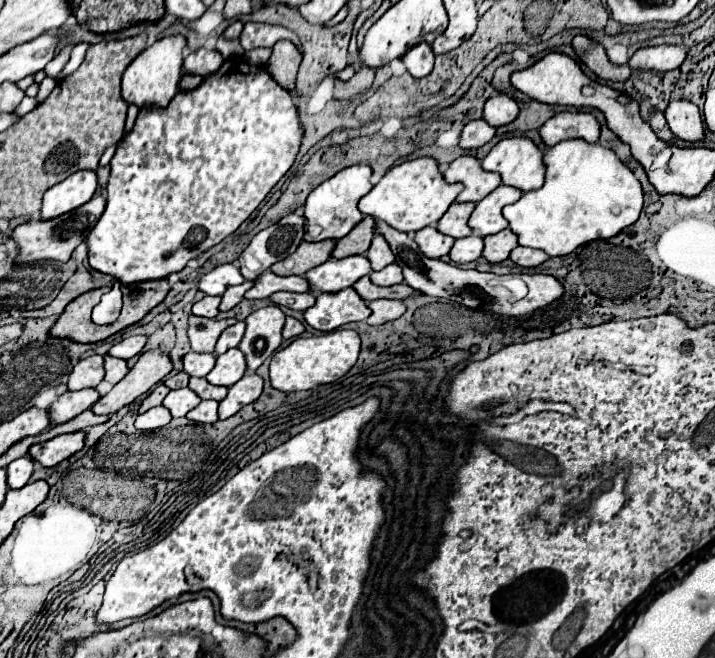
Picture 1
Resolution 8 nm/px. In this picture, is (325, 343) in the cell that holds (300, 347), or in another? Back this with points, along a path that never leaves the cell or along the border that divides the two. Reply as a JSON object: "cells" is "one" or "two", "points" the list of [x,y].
{"cells":"one","points":[[314,349]]}

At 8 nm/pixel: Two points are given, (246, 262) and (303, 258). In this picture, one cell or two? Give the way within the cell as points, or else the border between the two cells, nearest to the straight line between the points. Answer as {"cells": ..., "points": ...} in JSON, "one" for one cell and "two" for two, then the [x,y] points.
{"cells":"two","points":[[270,269],[273,264],[279,263],[287,258],[287,256],[294,254],[299,244],[303,241]]}

